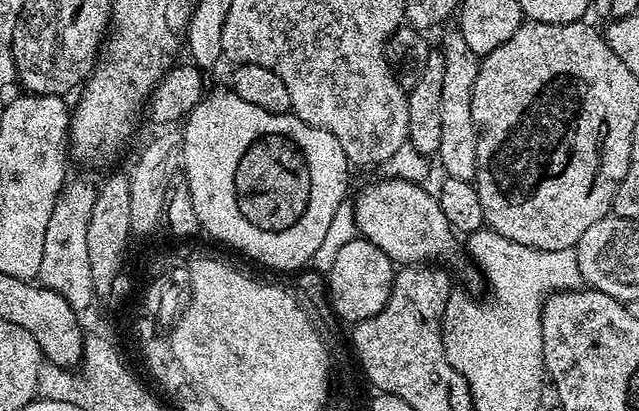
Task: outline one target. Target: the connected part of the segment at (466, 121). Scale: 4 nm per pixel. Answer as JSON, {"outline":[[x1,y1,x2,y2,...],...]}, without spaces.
{"outline":[[451,26,447,30,441,45,445,58,445,83,441,90,441,146,437,160,443,163,447,176,474,181,477,170,477,130,473,122,473,82,477,82,481,58,469,50,458,27]]}

